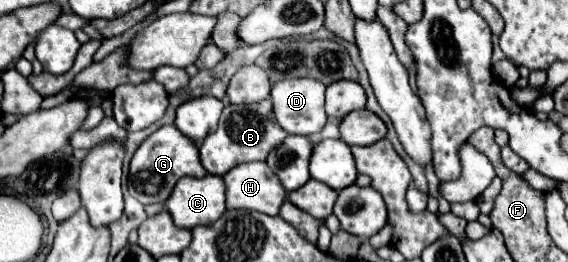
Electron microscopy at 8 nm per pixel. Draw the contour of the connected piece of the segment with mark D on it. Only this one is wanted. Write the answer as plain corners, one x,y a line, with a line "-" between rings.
292,78
292,80
276,82
272,86
272,92
270,92
270,98
272,98
272,104
274,104
276,122
288,134
310,136
310,134
320,132
324,128
324,124
326,124
324,90
326,90
326,86
320,84
318,80
312,80
312,78

